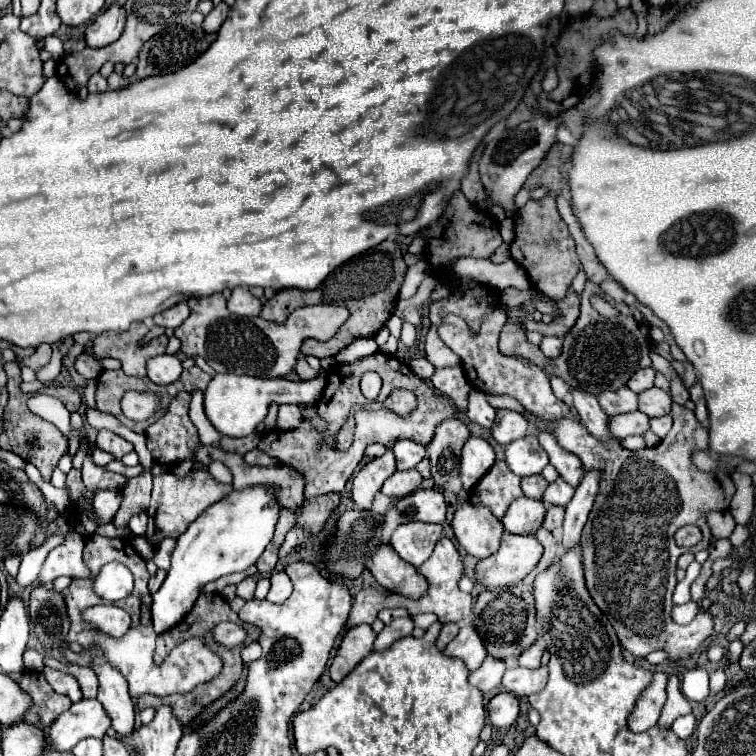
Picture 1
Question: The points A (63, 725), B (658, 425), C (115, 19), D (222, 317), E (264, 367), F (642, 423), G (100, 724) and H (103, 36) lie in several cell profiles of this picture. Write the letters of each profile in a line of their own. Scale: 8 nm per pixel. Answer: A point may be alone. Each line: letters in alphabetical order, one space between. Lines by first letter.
A G
B
C H
D E
F

